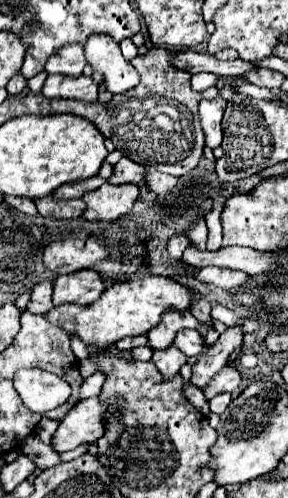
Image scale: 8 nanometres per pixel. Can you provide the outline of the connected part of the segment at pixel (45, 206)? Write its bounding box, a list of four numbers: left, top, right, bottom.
[34,196,86,218]

